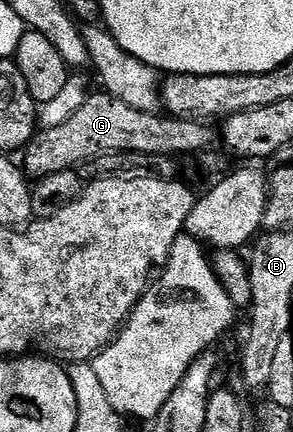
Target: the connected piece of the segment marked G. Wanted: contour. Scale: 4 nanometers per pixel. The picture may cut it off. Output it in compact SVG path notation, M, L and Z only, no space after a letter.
M105 91L91 92L86 102L60 127L39 128L24 150L24 169L31 178L56 175L56 171L74 169L108 153L141 153L143 155L179 155L178 153L201 154L216 133L209 124L200 121L185 121L182 117L145 113L124 103Z

